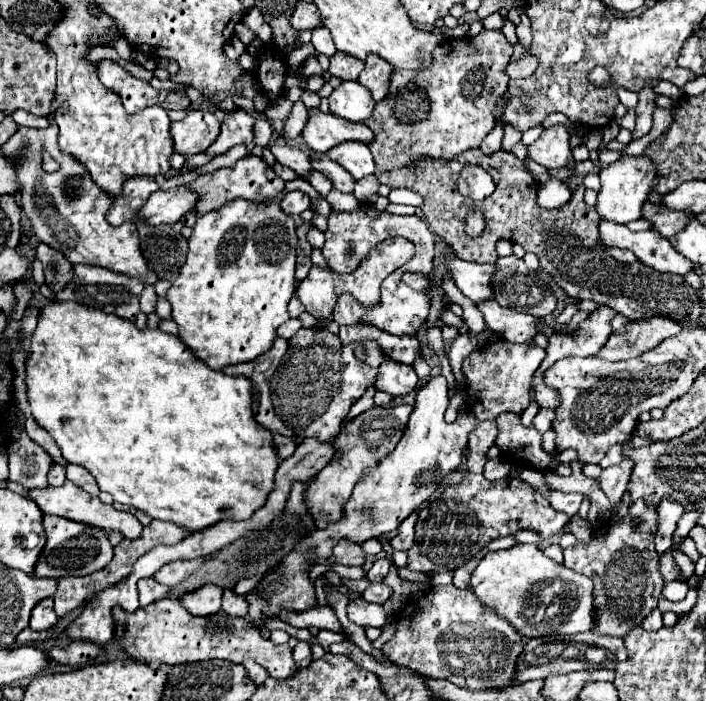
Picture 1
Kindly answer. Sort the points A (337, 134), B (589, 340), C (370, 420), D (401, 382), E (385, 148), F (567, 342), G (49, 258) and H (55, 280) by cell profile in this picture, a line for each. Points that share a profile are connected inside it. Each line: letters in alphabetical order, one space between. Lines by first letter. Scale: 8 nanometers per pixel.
A
B F
C
D
E
G H

